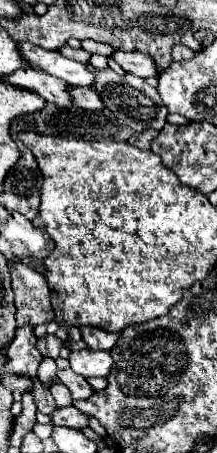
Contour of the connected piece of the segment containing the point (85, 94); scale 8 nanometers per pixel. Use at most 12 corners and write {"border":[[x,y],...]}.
{"border":[[70,88],[74,104],[102,110],[104,102],[94,88]]}

